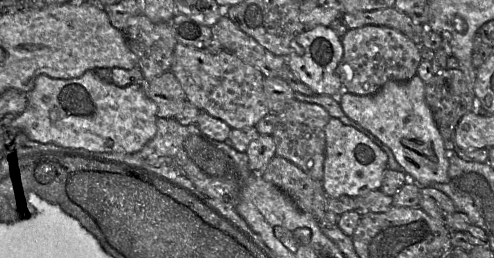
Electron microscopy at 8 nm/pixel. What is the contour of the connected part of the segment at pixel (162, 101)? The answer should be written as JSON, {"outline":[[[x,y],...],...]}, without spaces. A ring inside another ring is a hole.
{"outline":[[[172,71],[147,81],[146,94],[157,105],[160,118],[175,118],[187,101],[184,89]]]}

